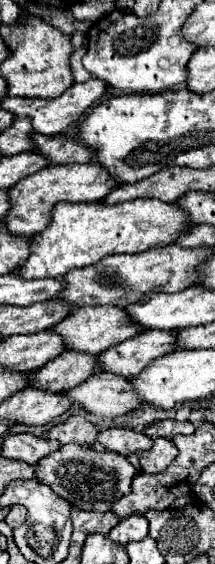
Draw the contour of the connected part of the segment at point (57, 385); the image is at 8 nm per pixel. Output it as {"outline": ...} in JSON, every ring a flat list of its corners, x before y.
{"outline":[[64,352,60,358,32,372,30,384,50,392,66,392,92,376,96,372,96,364,98,356,88,356,86,352]]}

